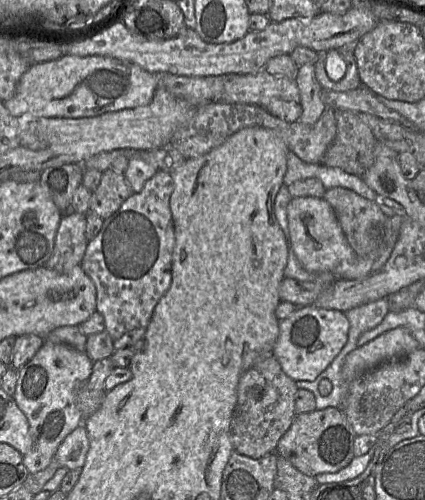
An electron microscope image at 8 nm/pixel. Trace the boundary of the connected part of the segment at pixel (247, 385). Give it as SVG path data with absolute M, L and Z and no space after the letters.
M274 354L258 360L246 370L238 382L237 403L230 423L233 449L251 458L261 458L275 452L280 438L296 416L297 390L296 382L283 371Z

